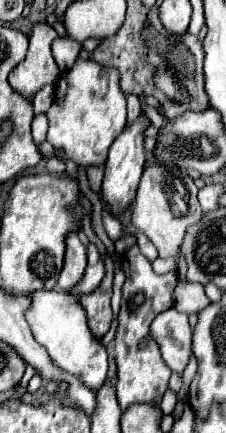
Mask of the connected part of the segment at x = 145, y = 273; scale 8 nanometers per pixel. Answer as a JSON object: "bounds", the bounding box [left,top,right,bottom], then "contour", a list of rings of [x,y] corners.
{"bounds":[115,245,177,411],"contour":[[[133,245],[121,259],[121,269],[125,273],[123,299],[117,315],[117,335],[115,335],[115,361],[117,361],[117,399],[121,409],[127,411],[133,403],[159,405],[163,393],[169,387],[171,371],[165,365],[161,351],[155,341],[145,341],[149,335],[151,321],[165,309],[173,307],[173,289],[177,283],[177,273],[157,275],[151,269],[151,261]]]}

